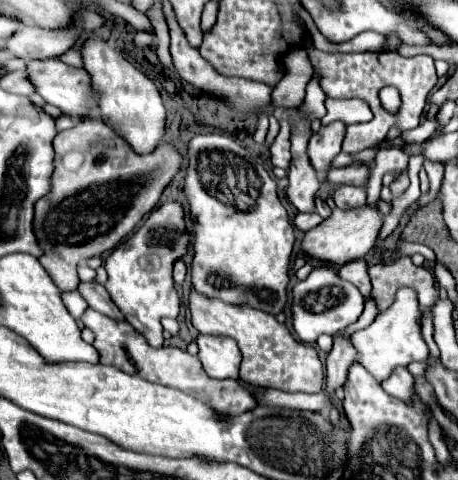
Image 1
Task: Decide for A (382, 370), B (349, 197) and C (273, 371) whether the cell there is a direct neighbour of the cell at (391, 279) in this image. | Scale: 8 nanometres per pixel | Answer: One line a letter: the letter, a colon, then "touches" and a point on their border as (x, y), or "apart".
A: touches (396, 294)
B: apart
C: apart

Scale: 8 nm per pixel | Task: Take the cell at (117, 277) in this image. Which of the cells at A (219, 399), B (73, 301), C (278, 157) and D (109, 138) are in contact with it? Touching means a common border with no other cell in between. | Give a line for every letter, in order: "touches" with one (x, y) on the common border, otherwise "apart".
A: touches (142, 335)
B: apart
C: apart
D: touches (135, 227)

